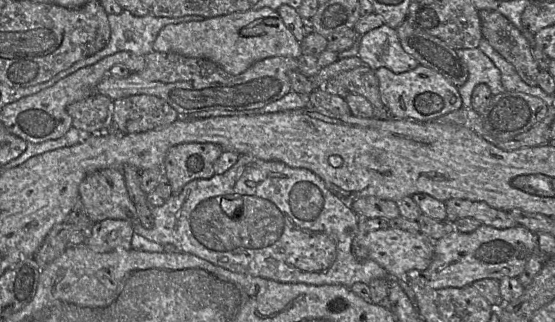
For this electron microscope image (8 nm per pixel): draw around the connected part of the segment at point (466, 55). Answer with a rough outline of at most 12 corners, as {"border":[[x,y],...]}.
{"border":[[478,47],[456,52],[468,69],[458,87],[463,108],[486,84],[493,96],[506,91],[500,70]]}

